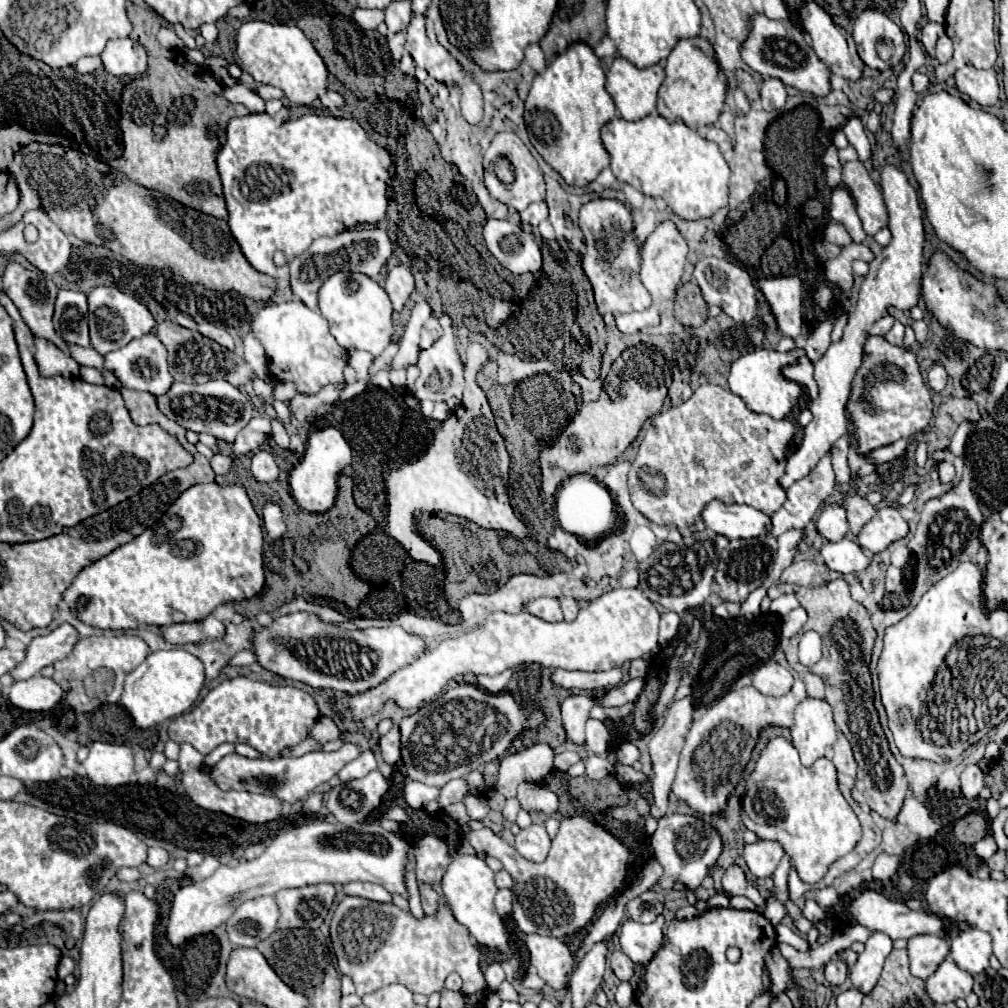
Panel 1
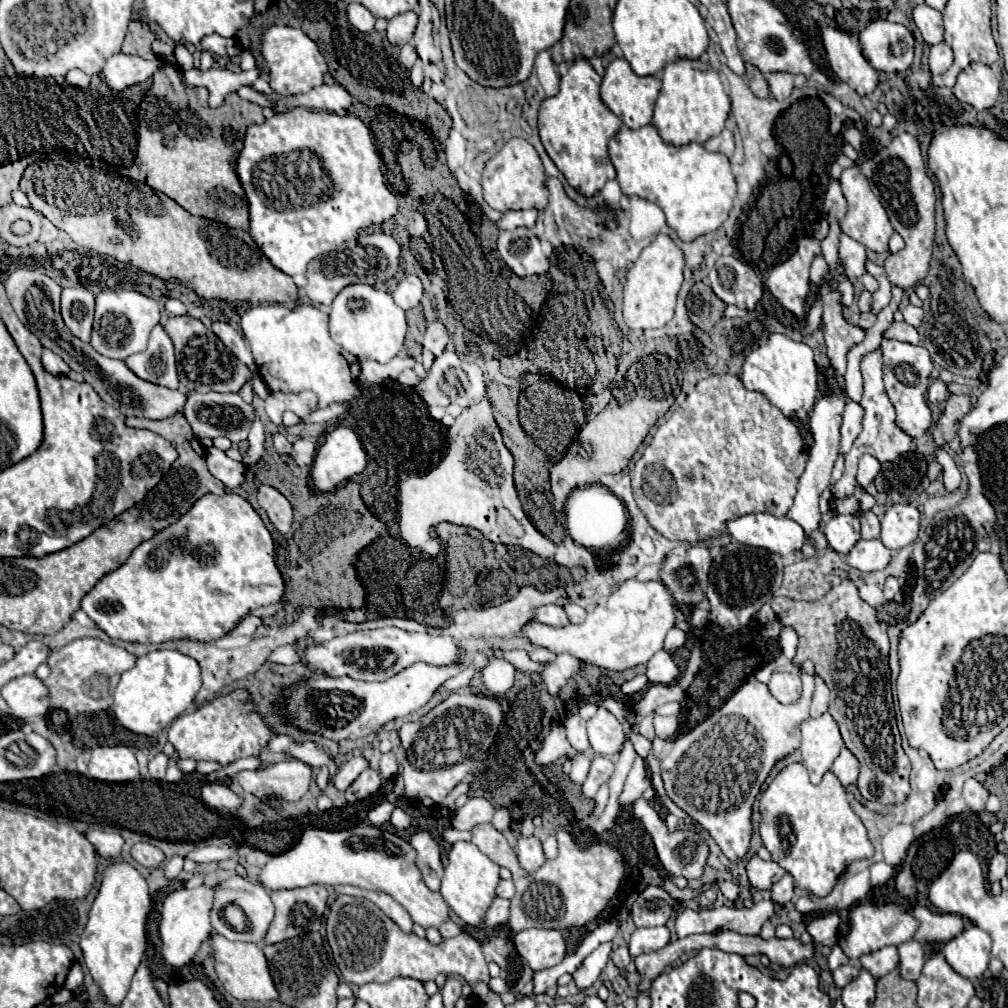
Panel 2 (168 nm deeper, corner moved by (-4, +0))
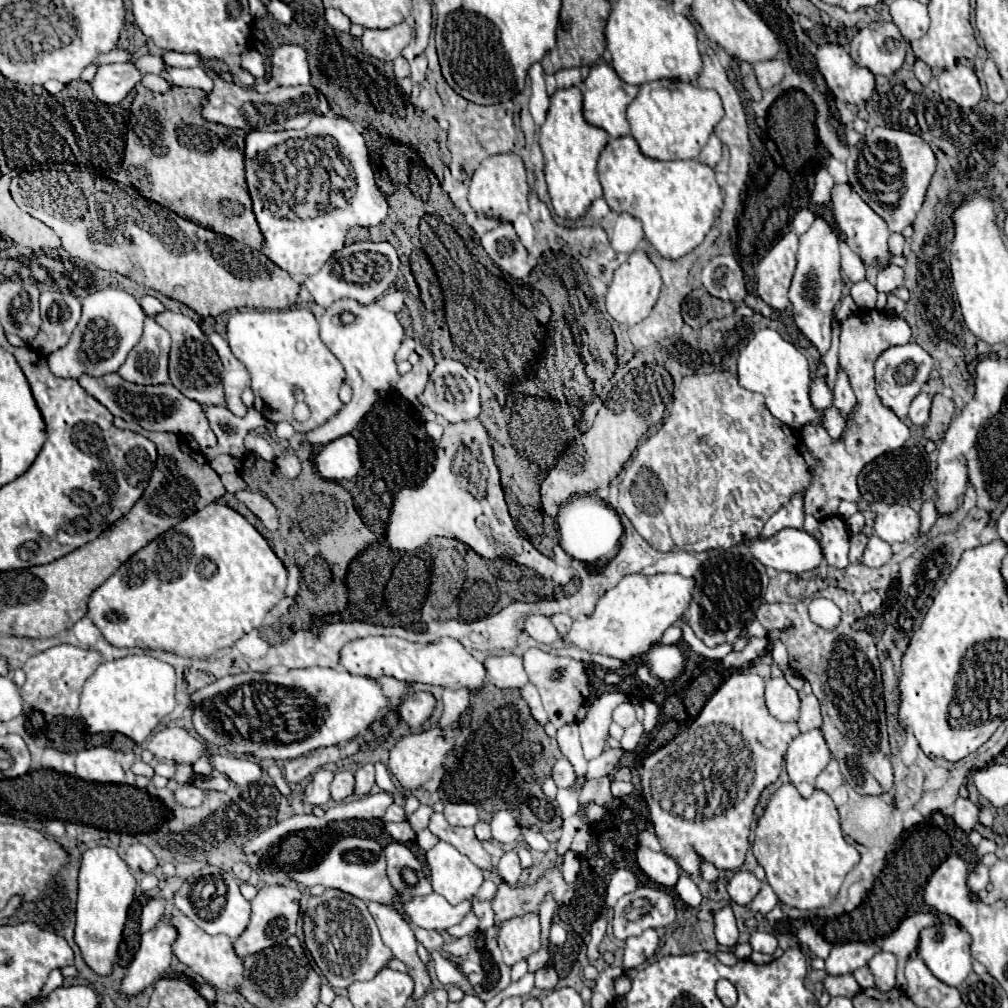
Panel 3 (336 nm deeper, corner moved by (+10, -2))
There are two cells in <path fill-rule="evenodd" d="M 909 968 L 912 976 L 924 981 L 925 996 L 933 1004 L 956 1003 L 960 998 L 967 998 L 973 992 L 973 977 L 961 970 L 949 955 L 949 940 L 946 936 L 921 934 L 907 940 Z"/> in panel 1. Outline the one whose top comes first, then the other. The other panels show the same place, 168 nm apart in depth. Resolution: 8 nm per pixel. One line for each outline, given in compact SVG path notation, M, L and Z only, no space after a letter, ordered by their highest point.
M921 934L907 940L909 968L912 976L924 980L936 972L944 958L949 956L949 940L946 936Z
M950 955L941 961L932 976L924 980L925 996L933 1004L956 1003L973 992L973 977L961 970Z

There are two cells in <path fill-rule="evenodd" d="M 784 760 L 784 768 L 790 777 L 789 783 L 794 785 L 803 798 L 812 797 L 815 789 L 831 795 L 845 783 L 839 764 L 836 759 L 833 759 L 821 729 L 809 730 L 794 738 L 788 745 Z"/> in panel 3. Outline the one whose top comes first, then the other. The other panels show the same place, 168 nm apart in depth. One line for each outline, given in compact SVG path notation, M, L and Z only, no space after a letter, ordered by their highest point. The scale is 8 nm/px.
M814 729L800 733L797 738L789 743L784 760L784 768L790 777L789 783L794 785L803 798L810 798L815 791L816 778L828 767L830 760L833 760L833 756L826 740L824 740L821 729Z
M836 759L830 760L828 767L820 773L815 780L815 789L822 790L831 795L837 788L845 783Z

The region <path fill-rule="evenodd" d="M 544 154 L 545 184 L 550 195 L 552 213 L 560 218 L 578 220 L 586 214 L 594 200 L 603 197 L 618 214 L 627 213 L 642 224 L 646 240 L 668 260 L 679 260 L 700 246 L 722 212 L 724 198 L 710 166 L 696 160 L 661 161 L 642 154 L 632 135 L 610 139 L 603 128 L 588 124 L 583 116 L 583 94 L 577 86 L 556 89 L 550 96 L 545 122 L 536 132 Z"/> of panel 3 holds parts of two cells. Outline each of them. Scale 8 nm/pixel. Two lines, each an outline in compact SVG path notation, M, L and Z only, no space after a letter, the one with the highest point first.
M577 86L556 89L550 96L545 122L536 132L544 154L545 184L550 195L552 213L560 218L578 220L594 200L603 197L597 163L610 140L603 128L588 124L583 116L583 94Z
M632 135L610 139L597 163L598 176L603 189L603 198L609 208L618 214L627 213L637 218L642 224L646 240L668 260L679 260L700 246L706 234L717 222L722 212L724 198L722 190L716 184L716 174L710 166L696 160L661 161L648 158L642 154Z

